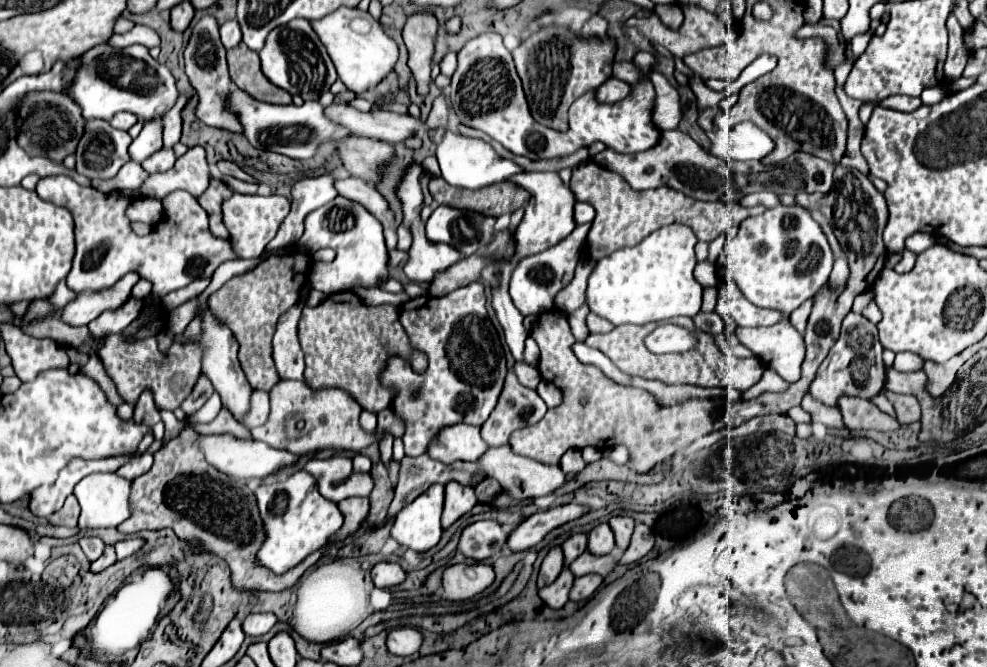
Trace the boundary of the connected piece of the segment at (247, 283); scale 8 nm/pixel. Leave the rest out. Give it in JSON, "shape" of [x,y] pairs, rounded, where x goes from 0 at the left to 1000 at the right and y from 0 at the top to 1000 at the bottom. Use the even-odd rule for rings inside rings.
{"shape":[[[290,378],[284,384],[274,384],[255,408],[231,420],[211,450],[215,471],[225,486],[229,486],[235,495],[237,507],[241,510],[243,516],[241,540],[247,564],[251,567],[257,585],[274,588],[284,573],[284,561],[276,537],[276,504],[280,498],[282,477],[304,450],[304,432],[310,429],[312,408],[314,408],[314,393],[308,393],[308,381]],[[304,405],[308,411],[302,411]]]}

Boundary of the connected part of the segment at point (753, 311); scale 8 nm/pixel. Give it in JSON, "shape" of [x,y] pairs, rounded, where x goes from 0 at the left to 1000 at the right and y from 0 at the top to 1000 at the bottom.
{"shape":[[[734,414],[734,420],[727,429],[727,459],[725,468],[736,480],[736,483],[746,483],[748,489],[782,489],[788,480],[796,480],[796,471],[788,465],[776,465],[770,459],[760,456],[754,441],[750,438],[748,426],[740,417]]]}

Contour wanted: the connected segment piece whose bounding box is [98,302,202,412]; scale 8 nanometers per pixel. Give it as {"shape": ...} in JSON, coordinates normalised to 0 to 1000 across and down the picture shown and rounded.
{"shape":[[[150,453],[150,459],[140,471],[140,477],[132,489],[128,489],[122,501],[109,501],[105,507],[105,519],[99,522],[99,537],[105,543],[107,561],[113,567],[120,591],[124,594],[128,606],[138,609],[140,594],[146,585],[154,585],[158,609],[162,615],[176,618],[195,591],[201,567],[205,564],[205,498],[197,513],[184,513],[182,504],[176,504],[176,513],[172,516],[166,534],[162,531],[158,501],[144,510],[142,507],[136,510],[136,501],[140,501],[142,492],[148,489],[148,486],[142,486],[142,477],[144,483],[160,483],[162,489],[166,489],[166,483],[170,480],[170,468],[166,465],[162,453],[160,456]]]}

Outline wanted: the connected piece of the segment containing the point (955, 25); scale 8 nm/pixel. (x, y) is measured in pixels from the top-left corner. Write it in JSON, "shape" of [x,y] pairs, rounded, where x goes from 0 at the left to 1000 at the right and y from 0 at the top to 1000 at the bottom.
{"shape":[[[963,21],[958,36],[960,36],[963,66],[960,66],[960,87],[958,87],[958,96],[956,96],[956,111],[958,111],[958,117],[971,120],[971,117],[975,117],[975,108],[977,108],[977,99],[979,99],[983,81],[975,66],[975,39],[969,30],[969,24]]]}

